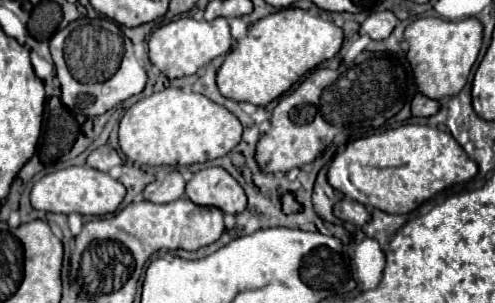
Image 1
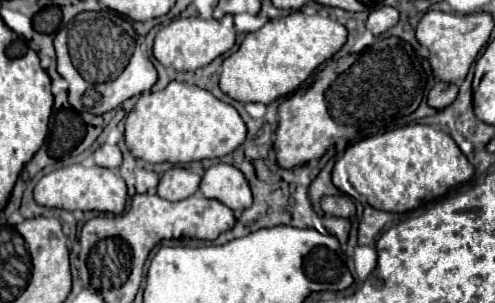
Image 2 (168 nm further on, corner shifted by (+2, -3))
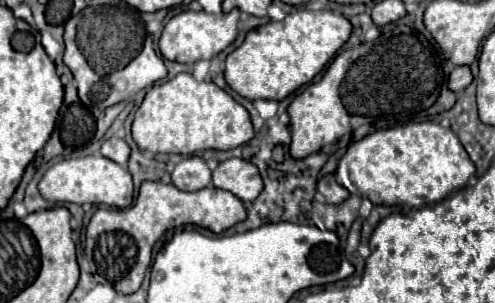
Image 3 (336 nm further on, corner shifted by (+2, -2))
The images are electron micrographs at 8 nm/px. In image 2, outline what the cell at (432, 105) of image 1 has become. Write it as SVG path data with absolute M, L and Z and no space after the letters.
M437 82L429 92L429 106L445 108L449 106L459 94L459 86L455 82Z

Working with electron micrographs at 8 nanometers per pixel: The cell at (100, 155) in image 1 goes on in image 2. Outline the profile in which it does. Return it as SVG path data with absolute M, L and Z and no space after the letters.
M109 144L99 146L93 156L95 156L95 164L105 166L105 168L111 168L111 170L119 168L121 166L121 160L123 160L119 146L109 146Z

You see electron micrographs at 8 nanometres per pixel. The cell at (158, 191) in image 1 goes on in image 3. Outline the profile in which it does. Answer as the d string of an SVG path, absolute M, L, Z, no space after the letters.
M199 157L183 159L171 171L171 183L181 191L199 191L211 185L211 171Z

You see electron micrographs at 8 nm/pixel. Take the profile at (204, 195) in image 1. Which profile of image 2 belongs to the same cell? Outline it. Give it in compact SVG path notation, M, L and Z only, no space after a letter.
M215 164L207 168L199 190L207 198L221 200L231 210L245 210L253 202L249 182L243 172L231 164Z

